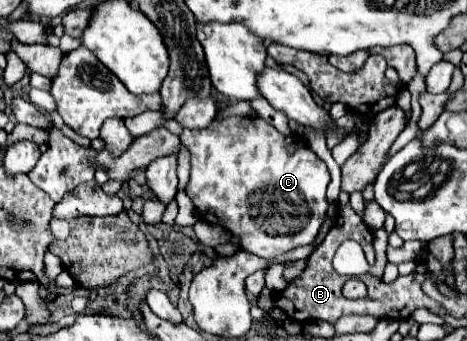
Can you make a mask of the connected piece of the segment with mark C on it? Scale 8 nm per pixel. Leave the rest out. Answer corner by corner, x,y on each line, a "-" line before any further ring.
228,117
224,121
214,121
206,129
184,131
180,141
192,155
186,195
192,199
202,221
226,227
236,239
240,239
244,251
268,261
314,241
322,221
326,219
326,187
330,183
330,173
326,163
310,147
282,135
260,117

